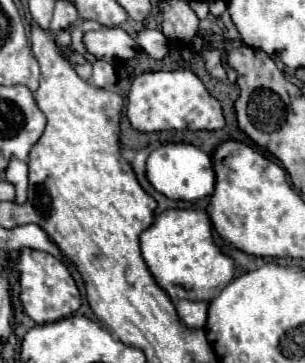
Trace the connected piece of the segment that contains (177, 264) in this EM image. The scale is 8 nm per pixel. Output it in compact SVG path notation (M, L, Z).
M165 209L151 227L141 233L141 255L155 283L171 297L171 301L189 299L211 303L233 279L233 259L223 255L211 237L211 223L205 211Z

